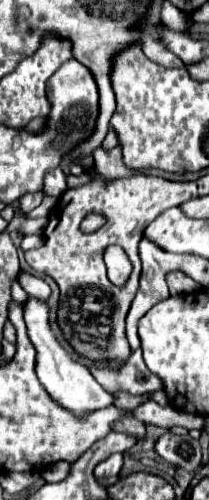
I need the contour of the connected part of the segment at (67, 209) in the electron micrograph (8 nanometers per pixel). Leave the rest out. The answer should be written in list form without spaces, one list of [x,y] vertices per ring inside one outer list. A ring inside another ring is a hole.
[[[145,174],[113,182],[93,182],[75,190],[69,188],[63,196],[59,196],[57,206],[49,214],[45,244],[41,248],[27,250],[25,260],[33,270],[51,276],[57,282],[61,290],[57,324],[63,338],[79,356],[91,362],[127,362],[127,352],[131,352],[131,348],[125,336],[125,318],[139,284],[139,238],[143,238],[145,226],[160,212],[183,202],[187,202],[187,182],[173,182],[161,176]],[[91,212],[103,214],[107,222],[97,232],[83,234],[79,224]],[[109,244],[119,244],[133,264],[133,272],[123,286],[113,286],[107,278],[103,250]]]

